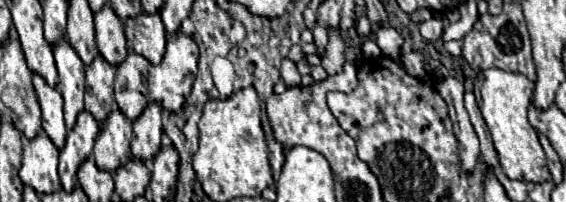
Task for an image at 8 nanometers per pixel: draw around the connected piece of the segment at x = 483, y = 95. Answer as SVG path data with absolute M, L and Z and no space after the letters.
M498 68L482 70L482 72L478 72L478 76L474 80L478 108L492 134L494 148L498 152L504 174L510 180L542 184L542 182L550 180L550 172L546 166L546 154L540 146L538 134L528 124L528 106L530 106L530 98L532 98L532 88L534 88L534 84L524 74L504 72Z

